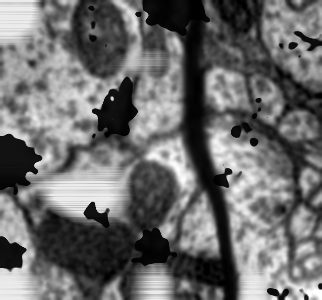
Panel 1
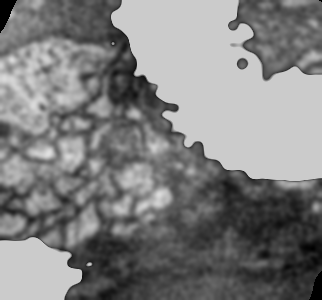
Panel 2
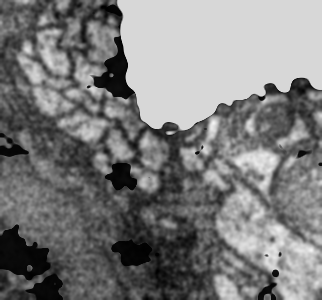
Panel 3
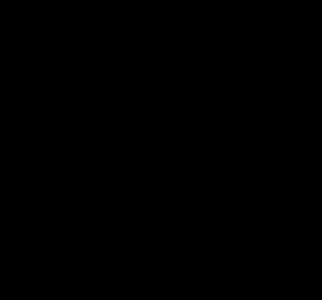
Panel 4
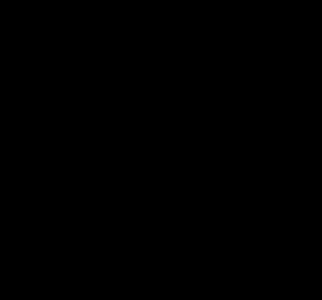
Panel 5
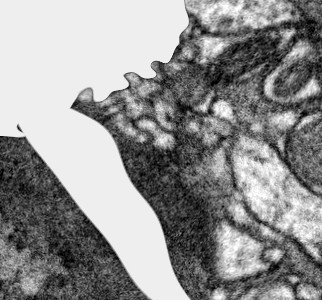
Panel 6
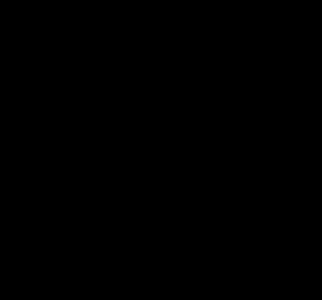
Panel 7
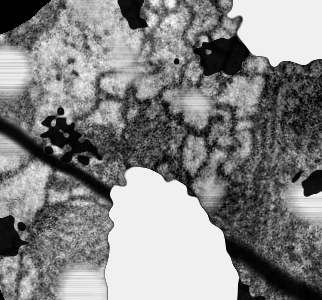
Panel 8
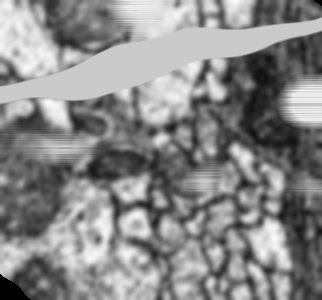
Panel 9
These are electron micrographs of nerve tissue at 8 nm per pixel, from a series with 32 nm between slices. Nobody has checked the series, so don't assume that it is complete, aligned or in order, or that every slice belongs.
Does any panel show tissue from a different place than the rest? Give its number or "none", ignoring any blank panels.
1

